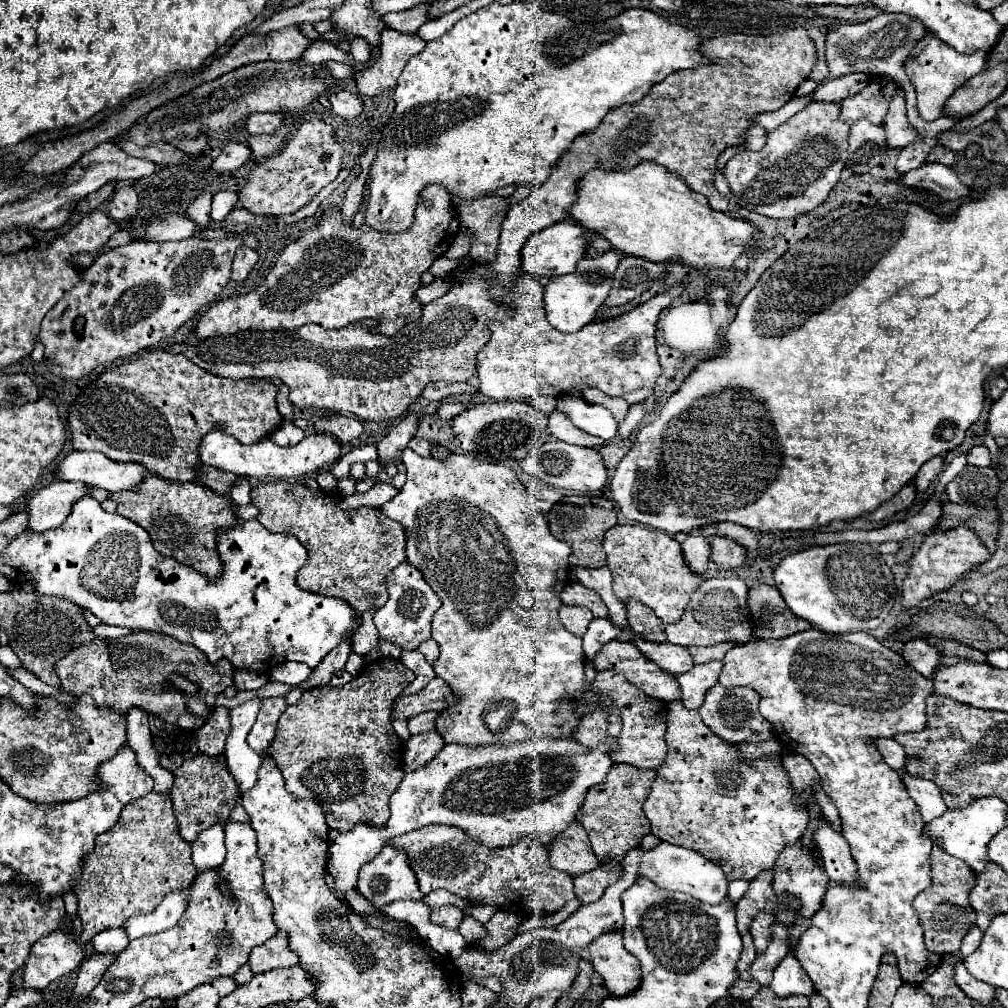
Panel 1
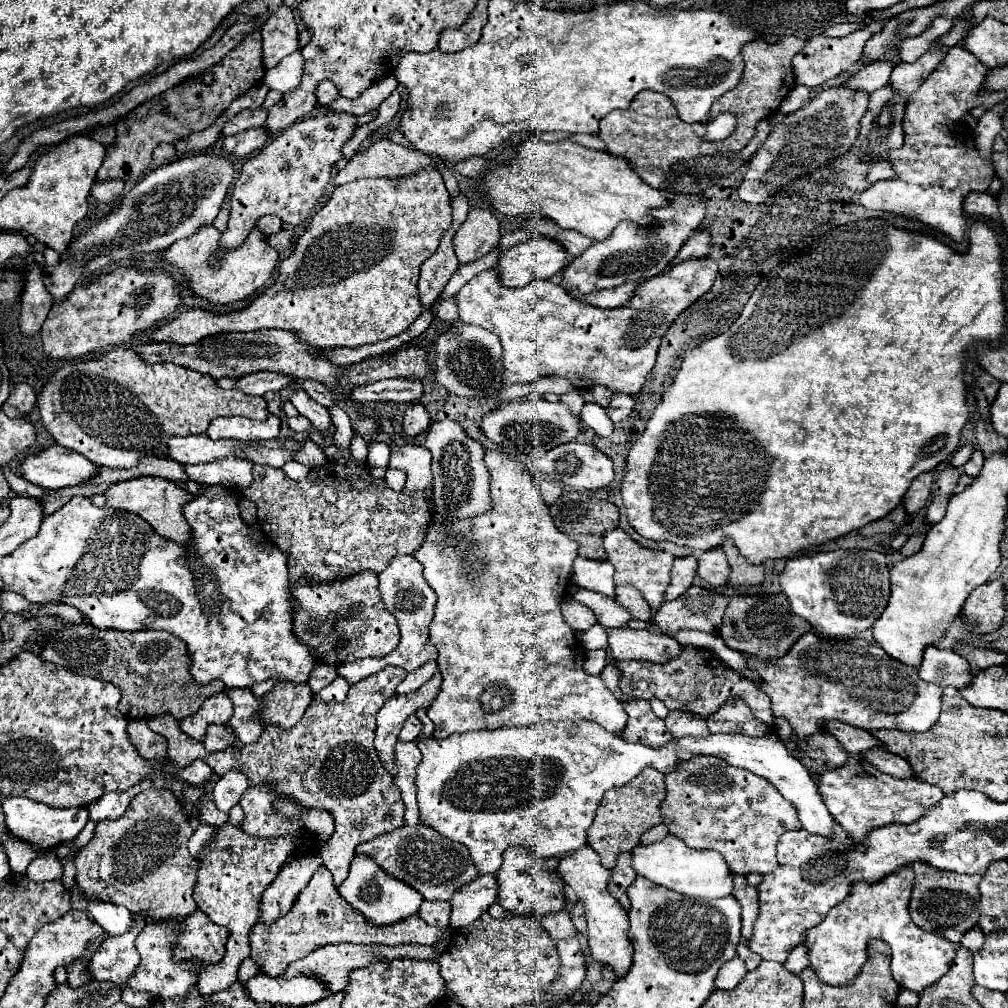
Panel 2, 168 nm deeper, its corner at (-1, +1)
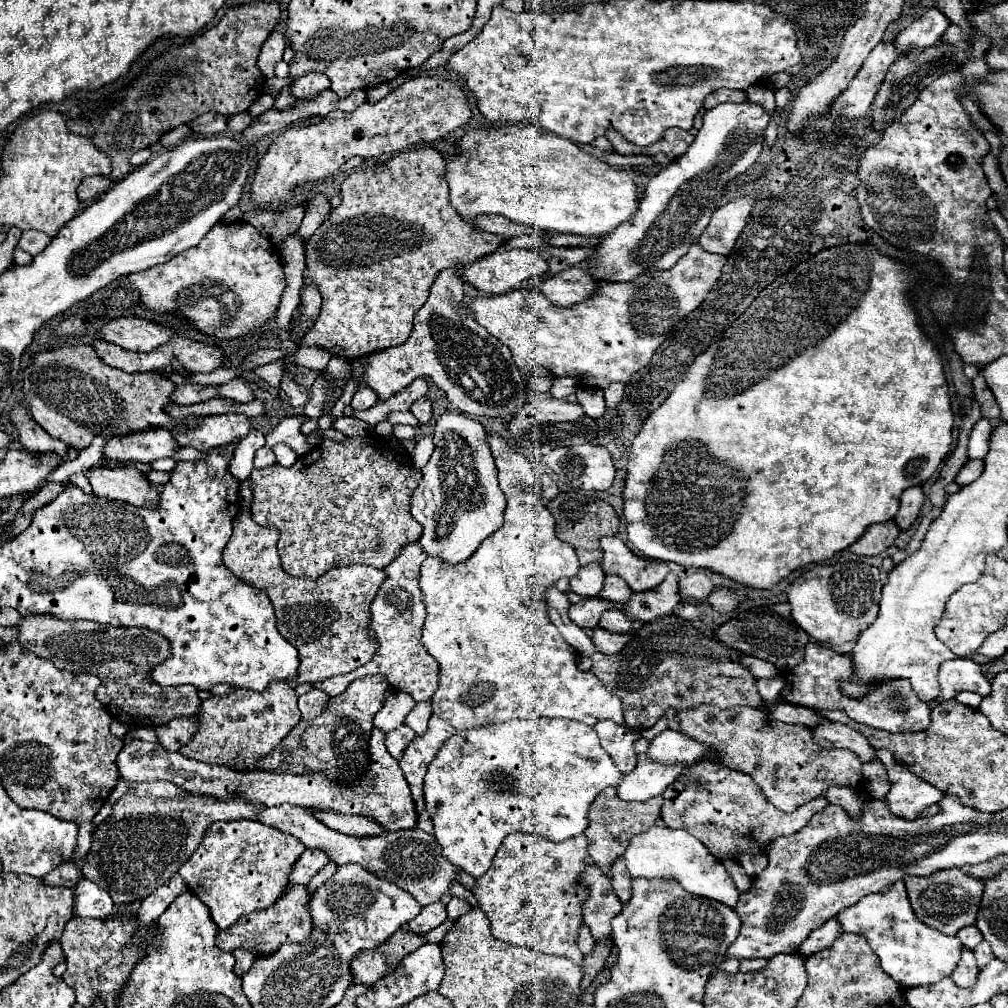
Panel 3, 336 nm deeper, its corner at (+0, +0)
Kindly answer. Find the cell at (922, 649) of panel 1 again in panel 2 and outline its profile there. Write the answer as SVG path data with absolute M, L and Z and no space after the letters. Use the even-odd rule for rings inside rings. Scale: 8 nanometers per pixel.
M928 646L924 650L918 674L922 680L938 684L942 688L944 686L962 688L972 680L968 662L960 654L952 650L940 650L936 646Z

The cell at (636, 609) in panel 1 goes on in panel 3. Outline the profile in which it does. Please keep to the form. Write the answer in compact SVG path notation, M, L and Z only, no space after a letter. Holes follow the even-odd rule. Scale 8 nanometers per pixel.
M605 575L605 585L599 593L599 597L607 599L607 601L615 601L615 603L625 603L631 597L631 589L627 587L627 583L619 577L619 575Z

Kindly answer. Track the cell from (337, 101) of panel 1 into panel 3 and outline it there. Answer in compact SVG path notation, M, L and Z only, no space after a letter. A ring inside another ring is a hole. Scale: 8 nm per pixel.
M305 73L303 77L293 81L291 93L297 99L313 99L317 93L321 93L329 87L331 87L331 83L323 73Z

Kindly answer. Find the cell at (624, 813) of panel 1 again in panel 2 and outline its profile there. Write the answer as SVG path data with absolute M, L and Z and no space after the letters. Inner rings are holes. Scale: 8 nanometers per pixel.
M644 768L644 772L636 776L636 780L604 792L604 798L596 810L596 818L588 828L588 844L600 854L604 868L612 870L620 852L632 850L640 840L640 834L662 822L660 802L664 800L664 794L664 774L656 772L656 768Z

